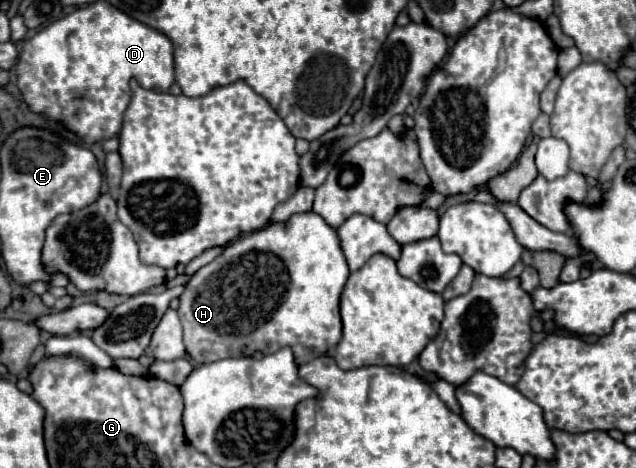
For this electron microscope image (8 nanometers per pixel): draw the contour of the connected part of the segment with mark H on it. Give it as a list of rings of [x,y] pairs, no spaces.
[[[313,211],[295,213],[285,223],[269,223],[267,227],[263,227],[259,231],[245,234],[229,244],[223,253],[211,263],[199,269],[192,276],[189,283],[187,283],[183,295],[179,297],[179,301],[181,301],[181,305],[179,305],[179,319],[181,319],[181,325],[183,325],[183,339],[185,339],[187,353],[189,353],[189,357],[195,363],[201,365],[201,363],[219,361],[219,359],[225,359],[225,357],[251,357],[255,351],[261,351],[263,355],[269,355],[269,353],[275,353],[281,347],[287,347],[289,345],[293,349],[295,361],[299,365],[309,363],[311,359],[317,359],[319,355],[327,353],[327,349],[333,351],[335,349],[335,343],[339,343],[339,339],[341,339],[343,325],[341,325],[341,315],[339,315],[339,295],[343,293],[343,287],[345,287],[345,281],[347,281],[349,275],[351,275],[351,271],[347,267],[347,259],[343,255],[343,249],[341,249],[341,241],[339,241],[337,231],[331,225],[327,225],[321,215],[315,215]]]

